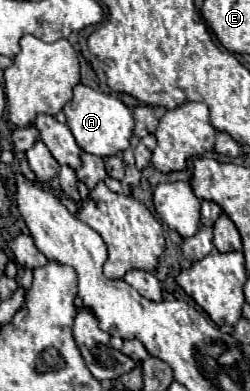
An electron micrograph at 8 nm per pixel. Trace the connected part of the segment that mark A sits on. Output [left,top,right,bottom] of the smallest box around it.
[63,84,135,158]

